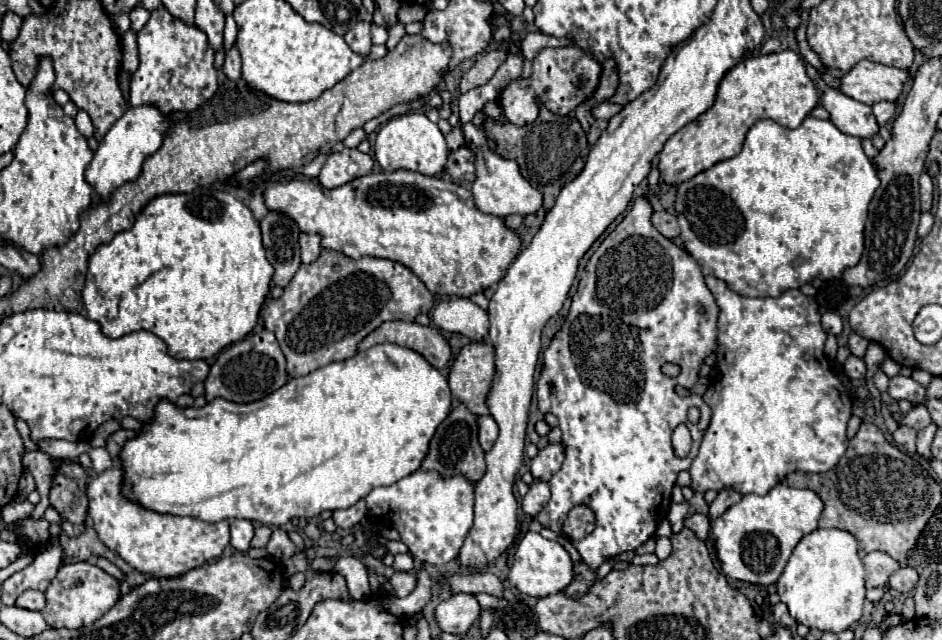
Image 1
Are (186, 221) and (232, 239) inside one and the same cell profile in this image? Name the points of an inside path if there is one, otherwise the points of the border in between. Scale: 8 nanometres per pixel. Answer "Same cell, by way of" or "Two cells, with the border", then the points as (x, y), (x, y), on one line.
Same cell, by way of (210, 232)

